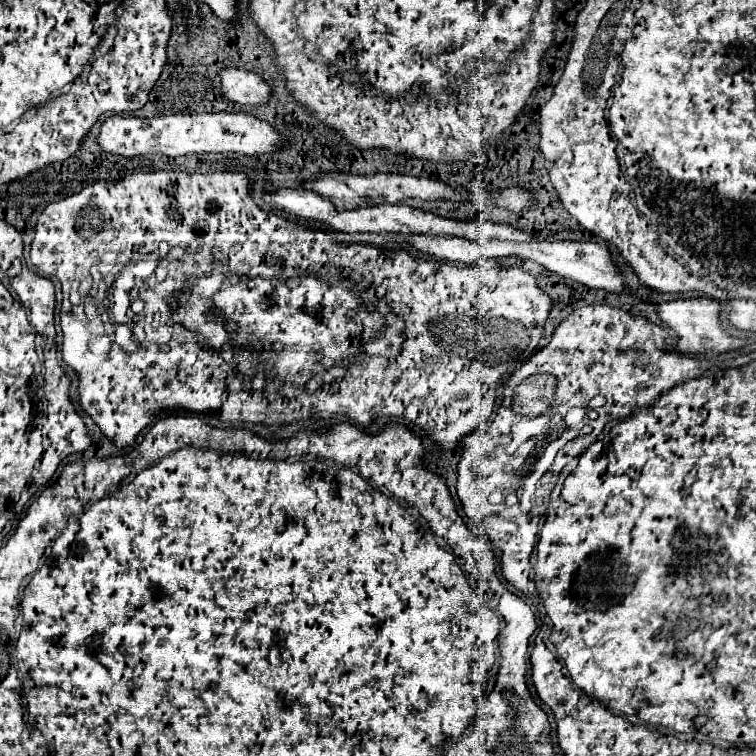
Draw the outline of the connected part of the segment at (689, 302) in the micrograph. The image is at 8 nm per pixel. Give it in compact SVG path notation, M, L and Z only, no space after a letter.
M678 299L678 301L668 301L658 305L658 315L660 319L678 335L676 349L682 353L730 353L746 345L744 339L732 337L724 331L720 323L720 311L722 305L712 301L712 299Z

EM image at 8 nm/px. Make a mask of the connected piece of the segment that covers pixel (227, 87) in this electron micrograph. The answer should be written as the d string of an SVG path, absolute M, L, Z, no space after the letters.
M224 69L220 73L220 87L226 99L240 105L268 105L272 89L256 73L244 69Z

